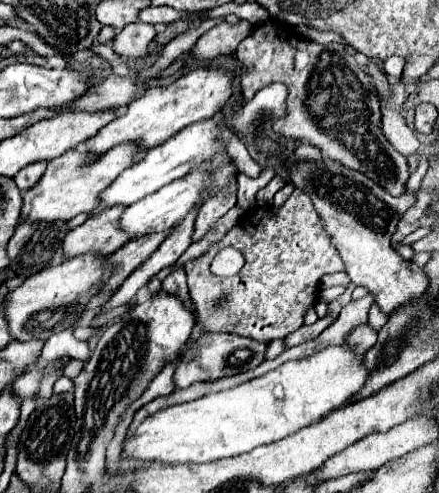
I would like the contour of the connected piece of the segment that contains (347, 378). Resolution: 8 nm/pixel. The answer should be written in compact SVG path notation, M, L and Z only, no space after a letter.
M330 347L302 361L288 361L238 387L156 411L140 423L132 437L124 439L122 459L178 465L242 455L318 423L356 395L364 379L362 359L356 357L352 347Z

